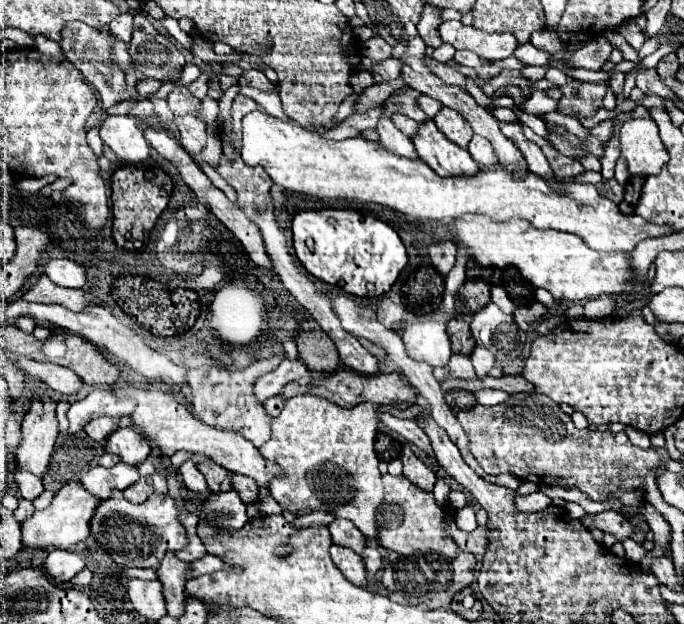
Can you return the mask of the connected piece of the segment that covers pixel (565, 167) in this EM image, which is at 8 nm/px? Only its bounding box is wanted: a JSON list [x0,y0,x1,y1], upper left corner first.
[521,123,585,179]

